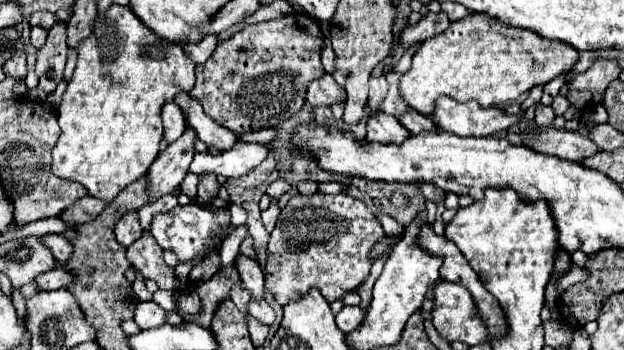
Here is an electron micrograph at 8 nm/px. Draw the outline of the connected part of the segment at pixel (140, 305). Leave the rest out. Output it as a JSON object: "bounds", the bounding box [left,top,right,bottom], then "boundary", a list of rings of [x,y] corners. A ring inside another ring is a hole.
{"bounds":[133,302,167,330],"boundary":[[[137,302],[133,320],[141,330],[147,330],[153,326],[163,326],[165,316],[167,316],[167,312],[163,308],[159,308],[155,302]]]}

